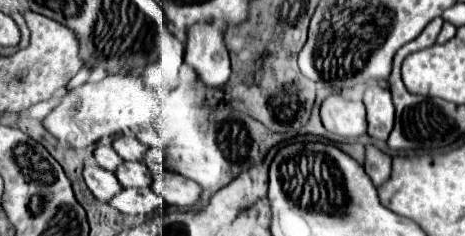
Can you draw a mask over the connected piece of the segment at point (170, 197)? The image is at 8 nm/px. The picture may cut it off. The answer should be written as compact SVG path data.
M167 173L167 185L165 189L159 193L169 205L177 205L177 207L189 207L195 205L199 195L201 195L201 187L195 181L189 181L181 175L175 173Z

